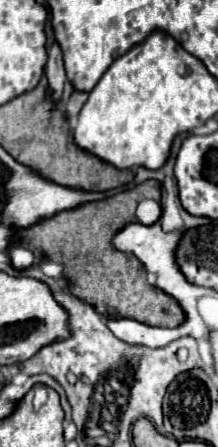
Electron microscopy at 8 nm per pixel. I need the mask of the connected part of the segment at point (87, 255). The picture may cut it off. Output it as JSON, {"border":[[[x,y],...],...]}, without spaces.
{"border":[[[146,180],[130,190],[118,192],[116,196],[106,198],[104,202],[92,202],[72,212],[62,212],[52,220],[44,220],[28,230],[20,232],[24,246],[28,246],[38,260],[50,258],[64,264],[64,278],[70,284],[70,290],[92,304],[100,314],[106,312],[108,306],[118,308],[118,316],[134,318],[150,326],[180,326],[184,322],[184,310],[178,306],[174,298],[156,286],[148,284],[146,270],[134,254],[126,254],[114,250],[112,238],[122,226],[130,222],[138,222],[136,206],[144,198],[160,200],[162,188],[158,180]]]}

